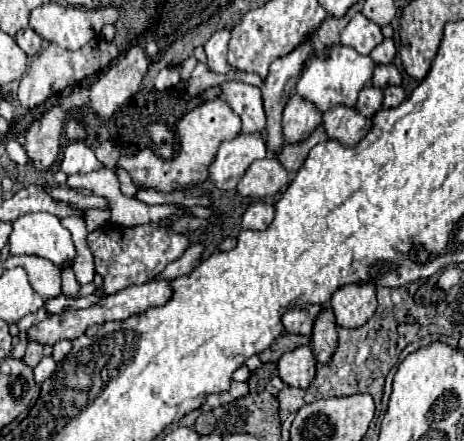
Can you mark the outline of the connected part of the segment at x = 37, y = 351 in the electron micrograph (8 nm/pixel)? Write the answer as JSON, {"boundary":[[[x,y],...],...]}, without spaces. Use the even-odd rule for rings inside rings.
{"boundary":[[[28,343],[28,349],[26,349],[26,355],[22,357],[22,361],[30,367],[36,367],[42,359],[42,345],[38,343]]]}

